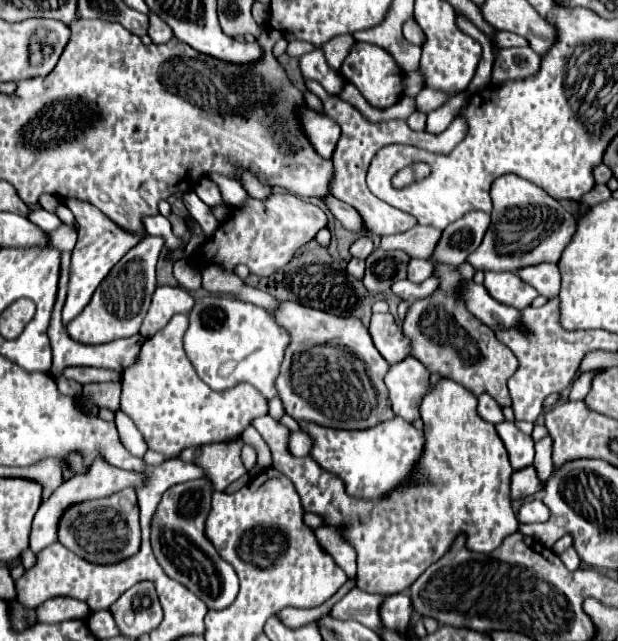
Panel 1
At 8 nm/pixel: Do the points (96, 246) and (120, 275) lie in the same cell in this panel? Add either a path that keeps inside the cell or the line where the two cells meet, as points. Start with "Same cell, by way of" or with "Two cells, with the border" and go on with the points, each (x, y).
Two cells, with the border (81, 313), (83, 308), (91, 301), (99, 284), (113, 269), (113, 266), (129, 250), (138, 246), (144, 240), (144, 235)

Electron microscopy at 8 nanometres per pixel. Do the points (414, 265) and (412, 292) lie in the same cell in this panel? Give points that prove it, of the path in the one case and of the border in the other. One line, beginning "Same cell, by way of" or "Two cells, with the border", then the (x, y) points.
Two cells, with the border (406, 279), (414, 283), (421, 283), (427, 280), (427, 278), (430, 278), (432, 275)

